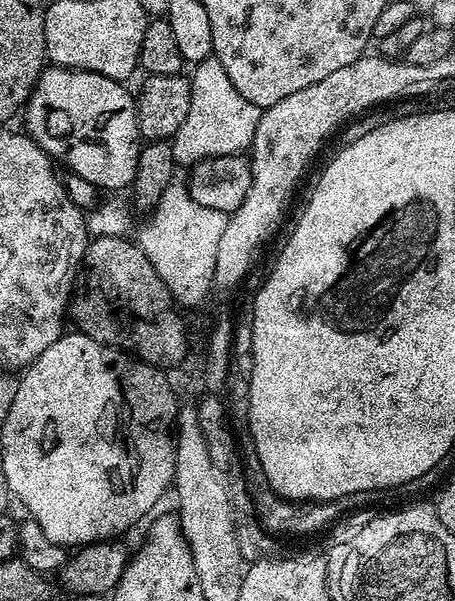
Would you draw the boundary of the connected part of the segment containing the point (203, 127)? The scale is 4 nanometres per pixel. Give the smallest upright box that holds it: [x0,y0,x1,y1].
[171,55,263,167]

